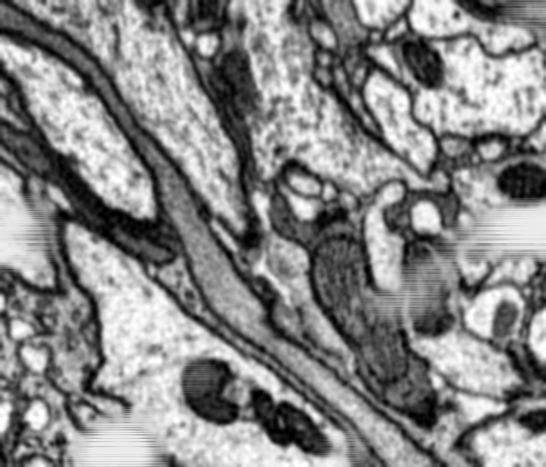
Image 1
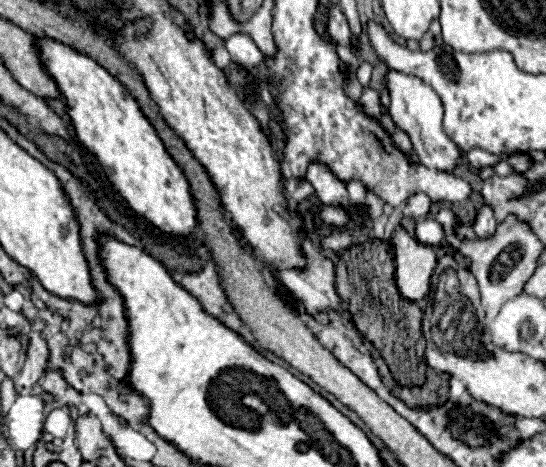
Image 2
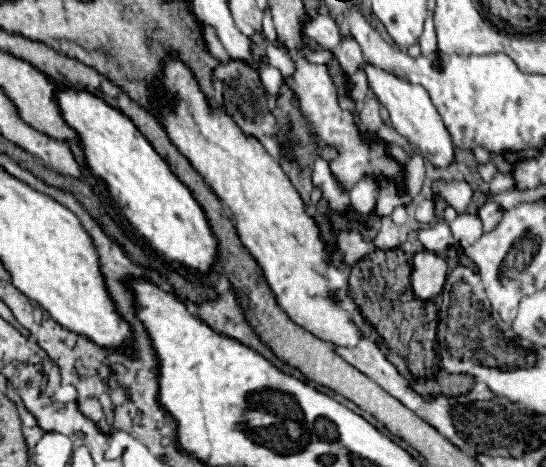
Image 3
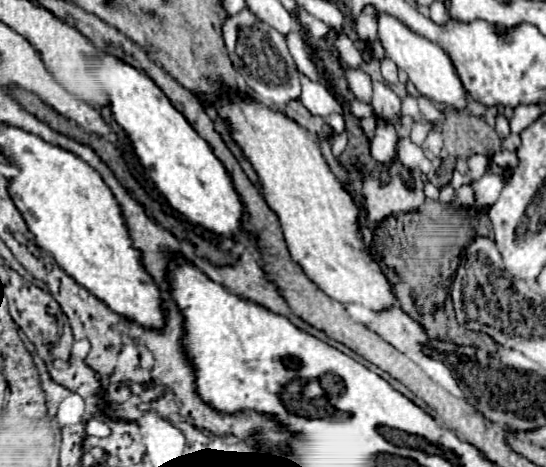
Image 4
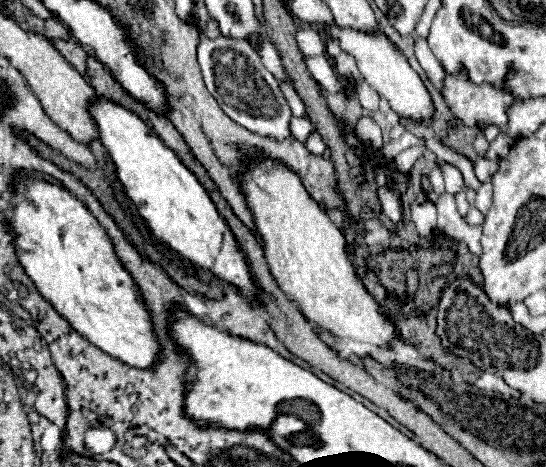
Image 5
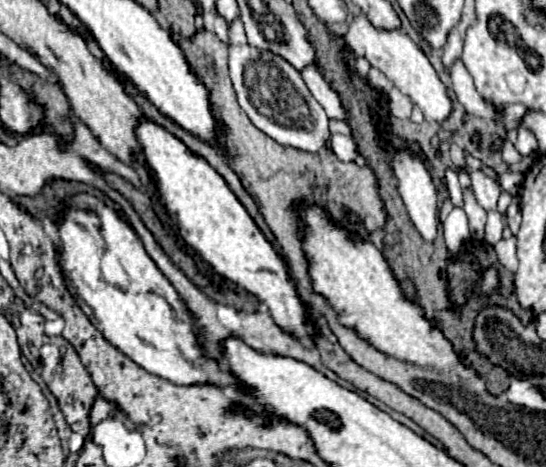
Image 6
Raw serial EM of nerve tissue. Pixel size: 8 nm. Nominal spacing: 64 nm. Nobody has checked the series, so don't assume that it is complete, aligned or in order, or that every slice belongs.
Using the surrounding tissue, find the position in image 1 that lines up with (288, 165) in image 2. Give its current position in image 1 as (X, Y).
(262, 159)

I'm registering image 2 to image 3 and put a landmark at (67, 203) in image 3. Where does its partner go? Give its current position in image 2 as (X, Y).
(63, 173)

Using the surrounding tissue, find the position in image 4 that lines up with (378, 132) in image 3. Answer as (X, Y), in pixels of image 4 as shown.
(395, 91)

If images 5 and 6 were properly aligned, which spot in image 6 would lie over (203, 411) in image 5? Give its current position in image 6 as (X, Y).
(228, 418)

